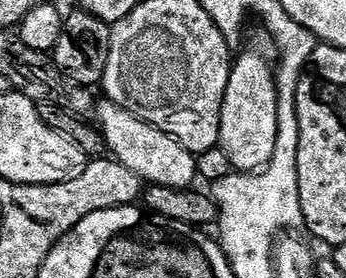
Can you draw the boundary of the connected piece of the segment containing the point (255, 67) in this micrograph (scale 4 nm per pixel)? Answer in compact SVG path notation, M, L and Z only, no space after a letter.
M261 54L236 55L221 109L220 148L227 152L234 171L260 172L272 159L279 134L275 70Z

